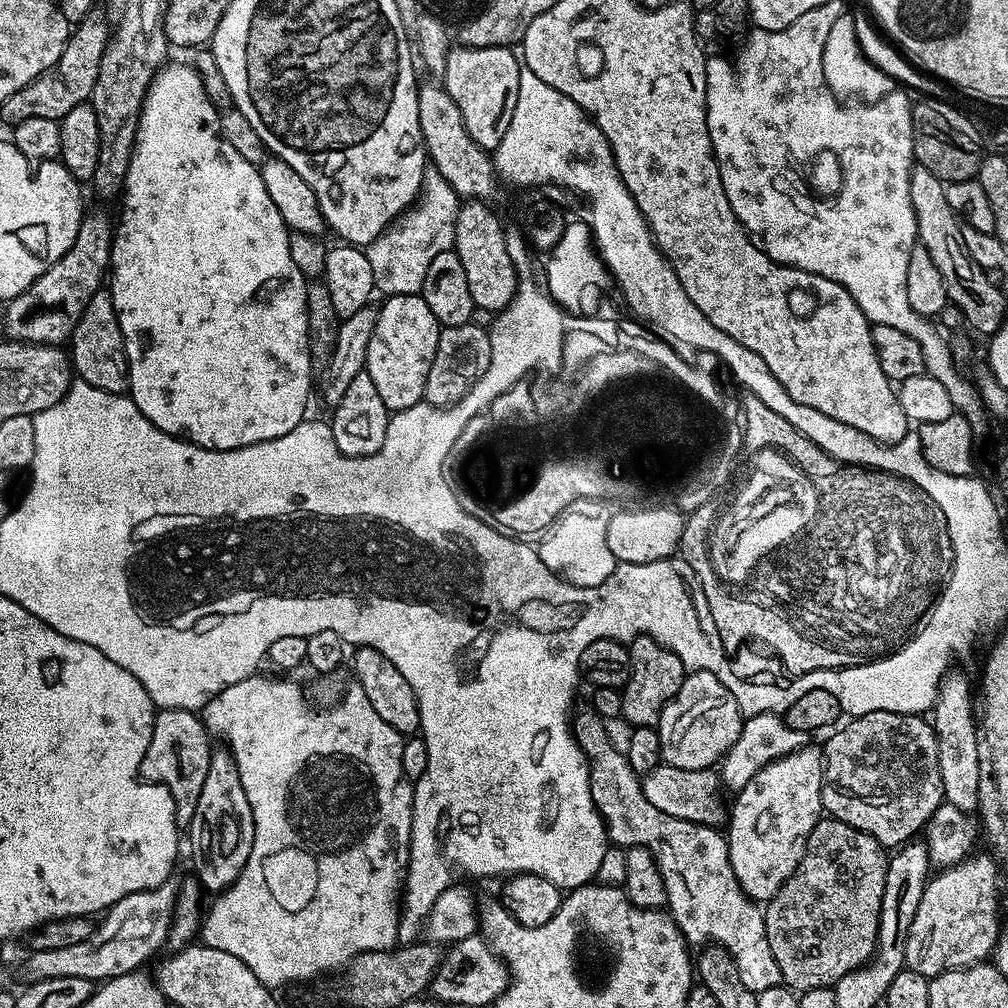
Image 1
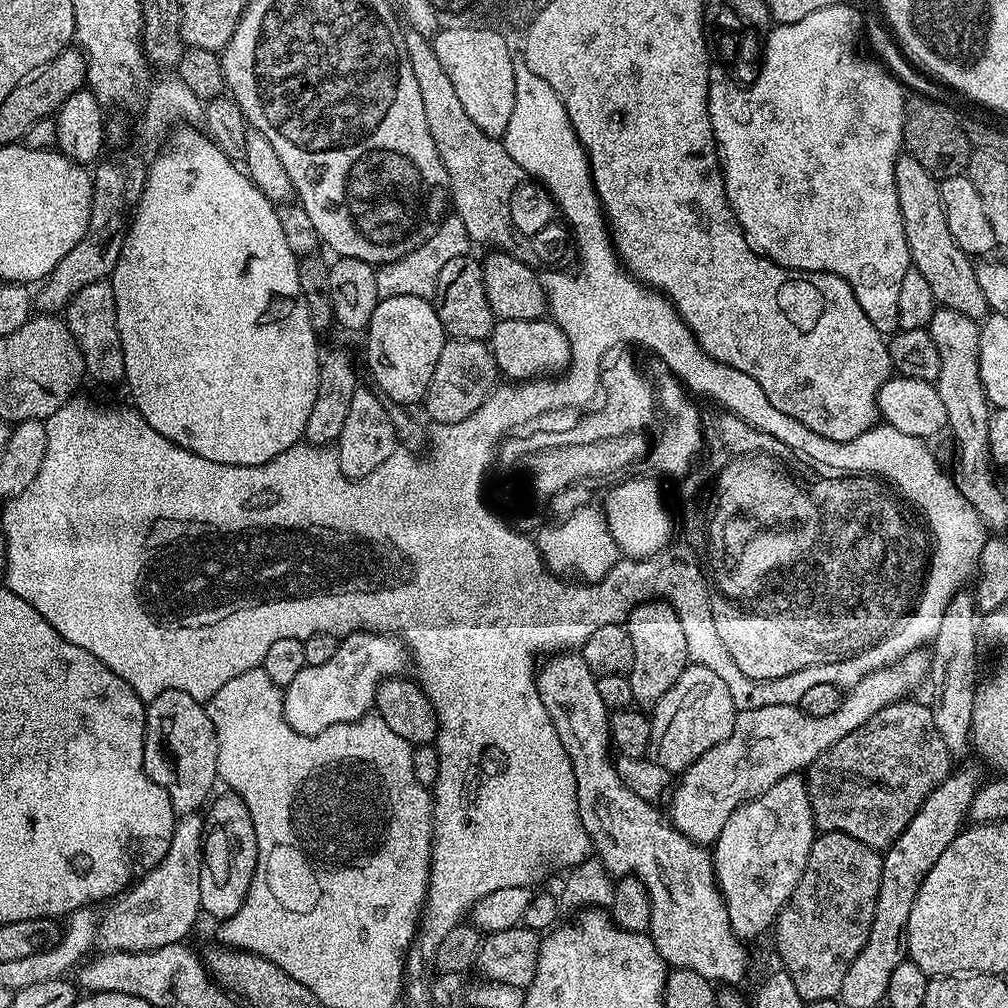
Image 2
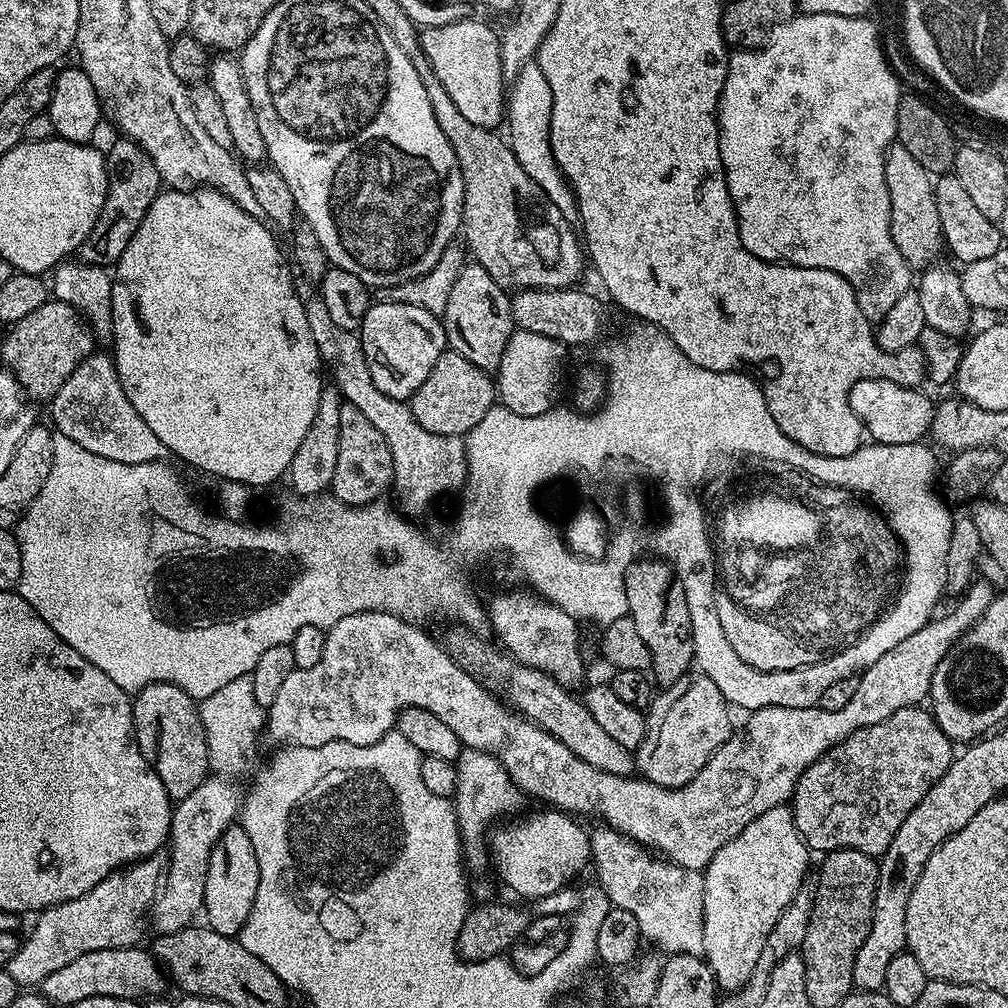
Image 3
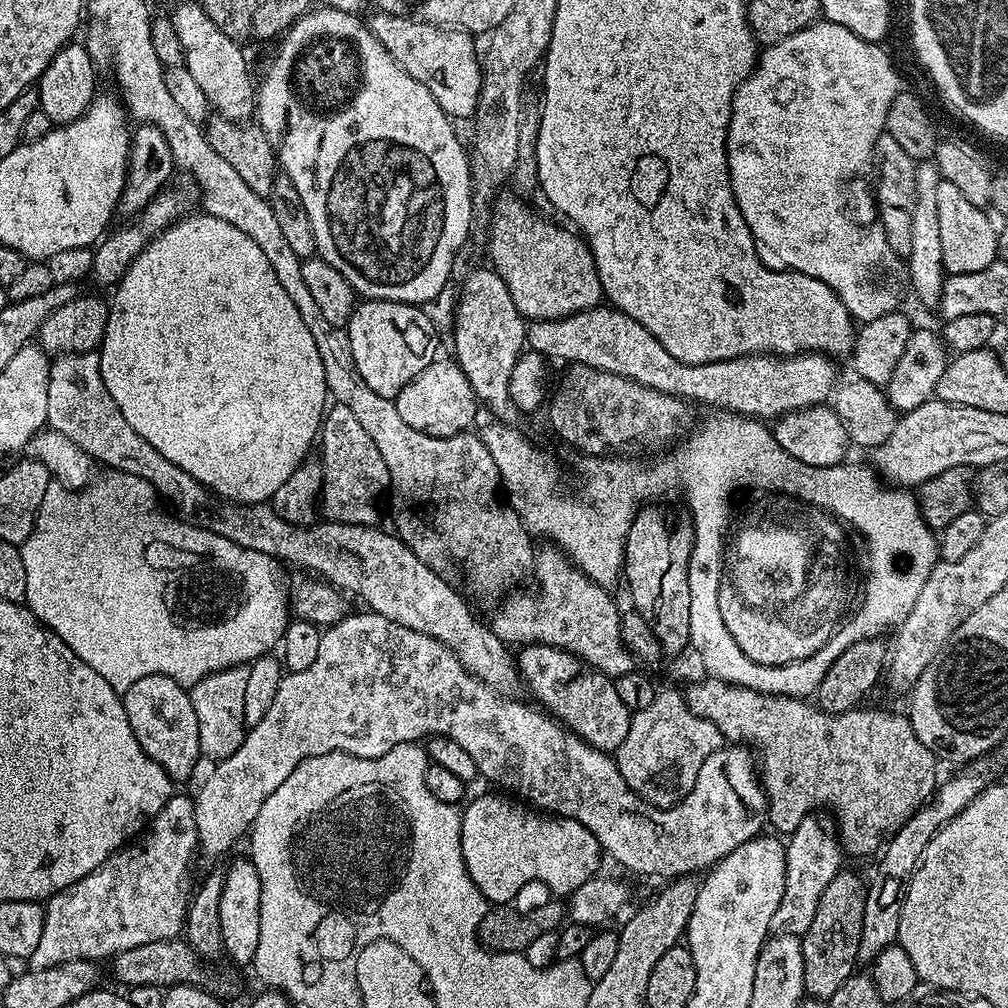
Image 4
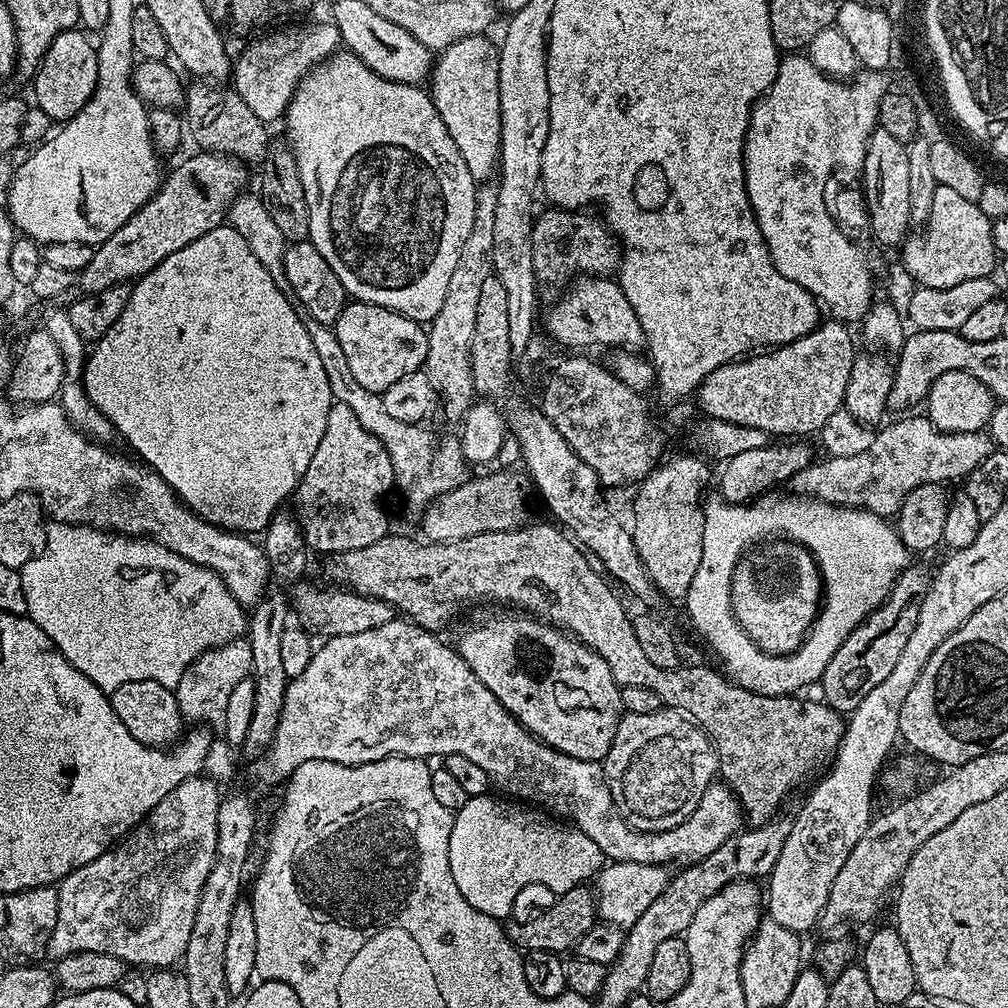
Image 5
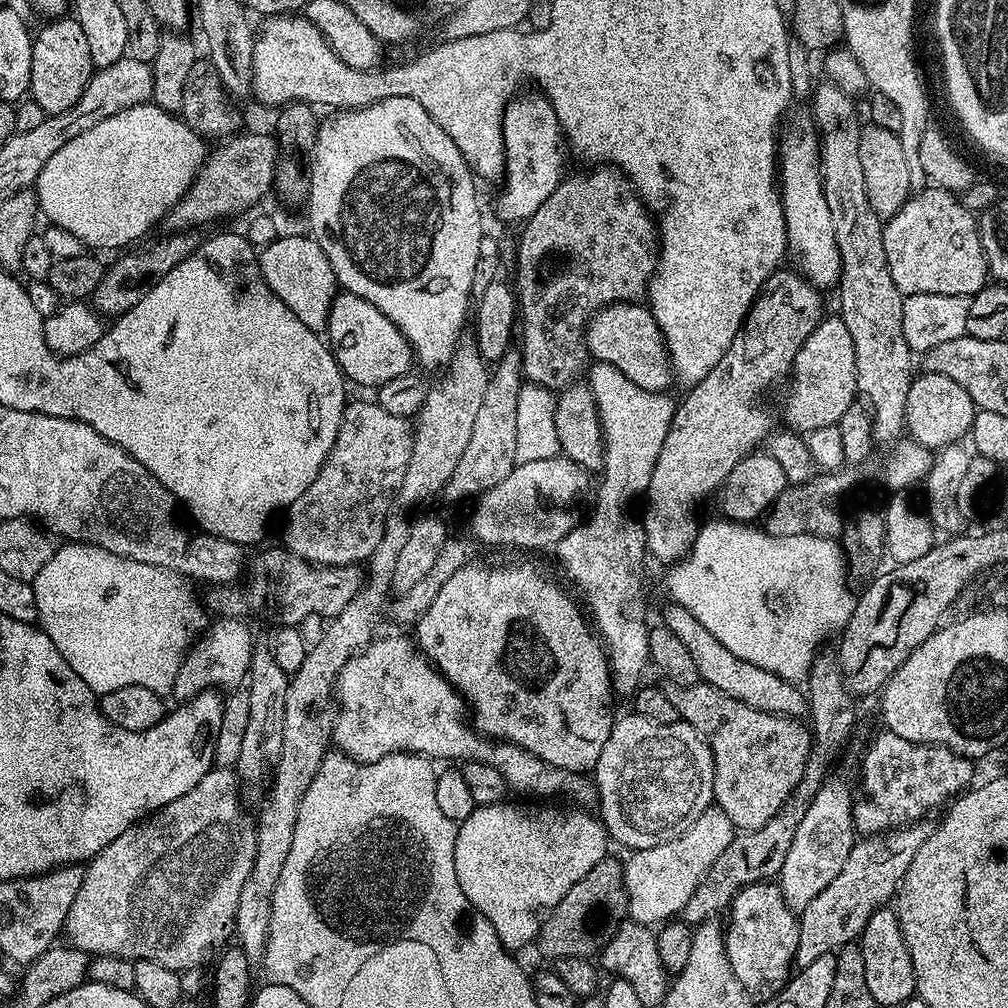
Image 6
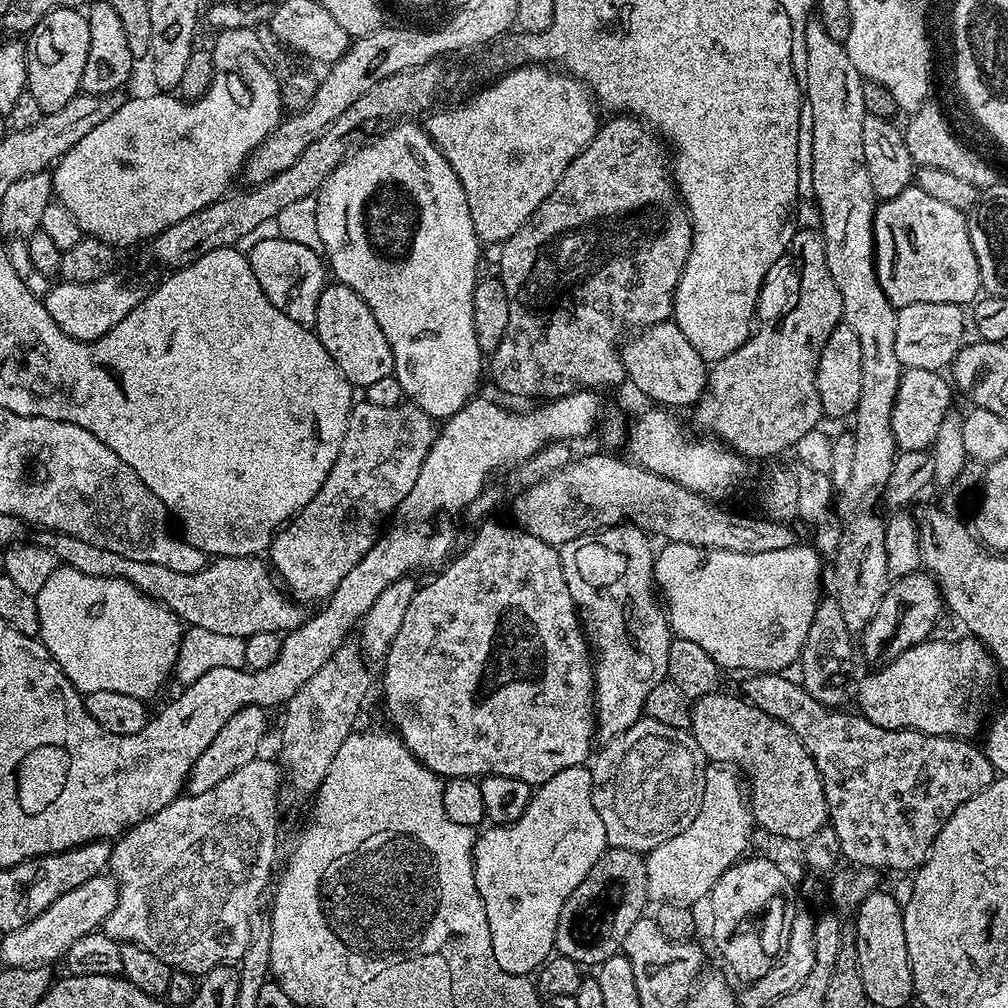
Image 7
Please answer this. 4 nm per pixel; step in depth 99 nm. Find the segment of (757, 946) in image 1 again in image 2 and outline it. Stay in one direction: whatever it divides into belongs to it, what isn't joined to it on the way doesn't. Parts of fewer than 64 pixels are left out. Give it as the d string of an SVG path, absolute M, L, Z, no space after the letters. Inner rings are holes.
M569 650L549 655L545 660L548 661L545 664L543 661L536 673L538 698L542 698L542 706L546 706L554 722L554 730L558 730L562 750L566 750L570 758L576 783L578 814L595 855L613 877L633 875L646 886L650 898L648 932L665 964L672 968L694 970L694 974L702 974L702 978L713 982L721 980L719 983L724 986L739 985L739 980L748 972L748 952L744 949L747 947L730 926L724 895L720 893L720 886L716 882L712 852L705 845L696 844L686 838L686 834L682 834L672 825L671 819L664 817L663 820L660 817L660 812L656 809L659 807L638 798L638 794L634 794L634 790L630 790L630 786L622 782L612 749L610 713L598 694L597 676L592 673L590 666L586 666L583 655L579 651Z

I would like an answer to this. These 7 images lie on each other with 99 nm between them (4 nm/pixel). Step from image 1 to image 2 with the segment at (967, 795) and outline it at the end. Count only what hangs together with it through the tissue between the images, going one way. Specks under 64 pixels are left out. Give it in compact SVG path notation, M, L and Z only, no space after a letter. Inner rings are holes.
M964 590L953 596L947 606L947 612L942 618L942 626L938 628L936 639L931 641L930 655L932 671L930 684L936 687L936 704L931 705L934 714L934 726L938 726L938 734L942 734L948 752L953 757L960 758L971 743L971 715L974 714L975 692L978 685L976 678L976 645L978 639L972 630L972 624L977 620L978 611L975 595Z

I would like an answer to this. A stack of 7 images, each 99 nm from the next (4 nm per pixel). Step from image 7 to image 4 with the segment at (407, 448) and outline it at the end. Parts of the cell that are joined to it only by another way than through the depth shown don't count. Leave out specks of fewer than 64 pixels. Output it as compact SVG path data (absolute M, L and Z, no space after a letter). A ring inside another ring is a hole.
M333 403L325 411L318 437L318 459L324 468L324 485L320 491L319 503L329 521L333 524L353 524L367 528L379 525L380 499L389 491L386 462L370 434L362 430L354 410Z

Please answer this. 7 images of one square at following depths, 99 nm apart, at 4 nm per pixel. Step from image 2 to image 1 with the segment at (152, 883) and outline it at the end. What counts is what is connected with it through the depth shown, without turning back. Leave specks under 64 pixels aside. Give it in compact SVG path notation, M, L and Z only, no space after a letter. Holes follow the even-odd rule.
M169 882L154 890L130 894L103 913L101 924L93 927L86 942L65 946L62 950L32 952L28 960L32 980L46 978L86 978L93 982L113 980L116 976L143 969L144 963L161 947L167 945L168 932L172 929L172 915L176 909L178 888Z

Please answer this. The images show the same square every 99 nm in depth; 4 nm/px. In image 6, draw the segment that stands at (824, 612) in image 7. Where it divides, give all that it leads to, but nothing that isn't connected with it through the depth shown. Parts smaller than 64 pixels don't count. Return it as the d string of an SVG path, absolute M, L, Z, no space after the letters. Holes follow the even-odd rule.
M819 653L806 677L806 694L809 701L808 718L812 734L811 750L808 751L806 766L803 767L802 778L796 784L795 790L787 798L778 814L756 831L737 833L727 848L720 853L705 877L695 889L690 900L682 911L685 923L697 925L700 922L725 911L732 903L733 897L747 885L766 882L779 875L786 853L793 841L798 823L809 810L814 795L826 782L828 773L837 758L842 743L844 743L854 724L856 710L855 697L844 681L839 659L835 653Z

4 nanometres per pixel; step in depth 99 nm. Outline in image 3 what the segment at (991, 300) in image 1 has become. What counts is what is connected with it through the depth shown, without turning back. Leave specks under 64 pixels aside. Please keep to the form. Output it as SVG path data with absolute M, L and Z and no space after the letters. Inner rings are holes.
M894 142L884 156L886 172L886 190L890 192L890 234L898 254L913 270L923 270L937 259L936 252L944 252L946 245L942 226L938 218L938 202L934 198L933 173L927 172L917 160L909 154L906 146Z

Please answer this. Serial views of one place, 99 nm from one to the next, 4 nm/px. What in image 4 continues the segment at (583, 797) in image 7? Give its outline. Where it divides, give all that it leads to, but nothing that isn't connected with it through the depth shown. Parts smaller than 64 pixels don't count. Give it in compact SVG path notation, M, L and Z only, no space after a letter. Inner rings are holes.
M504 794L496 795L500 796L480 796L472 801L469 799L468 809L465 807L460 817L464 868L470 874L474 886L478 886L480 893L488 899L489 905L507 905L531 880L541 880L552 891L553 897L568 898L584 882L601 871L600 843L598 838L594 838L594 834L590 834L590 830L586 830L586 826L582 826L582 822L565 816L545 814L543 811L533 810L519 799L509 798Z

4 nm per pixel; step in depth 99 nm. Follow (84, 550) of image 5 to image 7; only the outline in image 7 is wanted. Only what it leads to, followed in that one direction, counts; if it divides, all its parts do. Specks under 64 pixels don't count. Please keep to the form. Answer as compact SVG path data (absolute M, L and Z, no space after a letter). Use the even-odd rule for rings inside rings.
M61 566L50 574L46 586L35 597L40 623L38 639L80 693L114 690L117 694L134 694L134 698L148 702L175 669L185 625L166 605L159 604L121 576L95 576Z

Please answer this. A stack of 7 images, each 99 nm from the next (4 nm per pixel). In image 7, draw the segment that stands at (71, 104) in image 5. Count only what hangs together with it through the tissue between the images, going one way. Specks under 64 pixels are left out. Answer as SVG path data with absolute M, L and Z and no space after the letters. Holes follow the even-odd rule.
M59 8L46 14L32 27L26 40L28 50L28 87L26 91L38 101L44 112L62 110L70 98L81 95L82 69L86 67L86 54L90 54L90 26L87 15L74 8Z

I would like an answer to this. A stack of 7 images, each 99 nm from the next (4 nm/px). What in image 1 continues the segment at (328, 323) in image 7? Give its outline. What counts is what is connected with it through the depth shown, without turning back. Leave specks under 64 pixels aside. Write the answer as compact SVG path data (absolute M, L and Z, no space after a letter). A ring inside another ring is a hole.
M423 295L390 296L379 305L378 322L374 326L374 335L370 338L370 346L366 354L366 371L378 389L382 402L386 402L389 413L405 412L410 406L424 400L426 390L426 374L430 374L430 362L434 362L434 350L438 350L438 338L441 326L426 306Z

